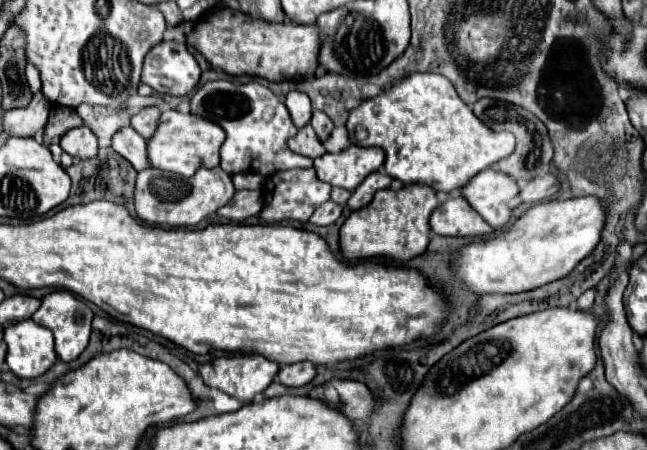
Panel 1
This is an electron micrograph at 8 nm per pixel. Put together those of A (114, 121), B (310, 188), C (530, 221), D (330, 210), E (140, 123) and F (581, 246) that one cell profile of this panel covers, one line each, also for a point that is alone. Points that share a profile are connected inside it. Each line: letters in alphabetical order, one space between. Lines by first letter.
A
B
C F
D
E

